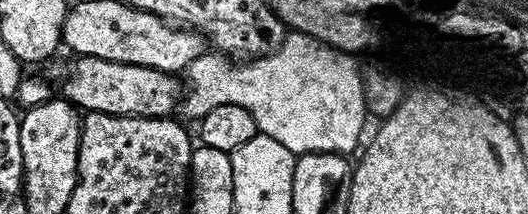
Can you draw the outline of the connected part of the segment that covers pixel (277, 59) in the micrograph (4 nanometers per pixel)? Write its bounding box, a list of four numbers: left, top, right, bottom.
[180,33,368,157]

